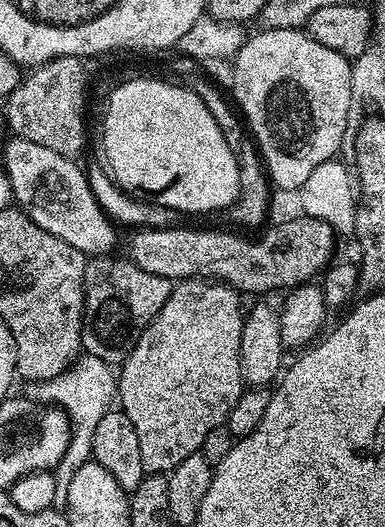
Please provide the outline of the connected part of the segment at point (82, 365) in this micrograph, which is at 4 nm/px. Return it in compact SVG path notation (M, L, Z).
M82 354L74 360L73 367L67 369L62 376L56 376L50 380L38 380L28 385L30 397L36 398L46 406L60 408L68 416L71 425L67 450L63 458L59 458L55 469L57 485L54 509L67 509L67 490L71 478L75 478L79 466L93 459L95 426L99 426L99 418L103 418L103 414L107 414L114 407L117 400L117 377L118 373L114 365L103 362L103 358Z

